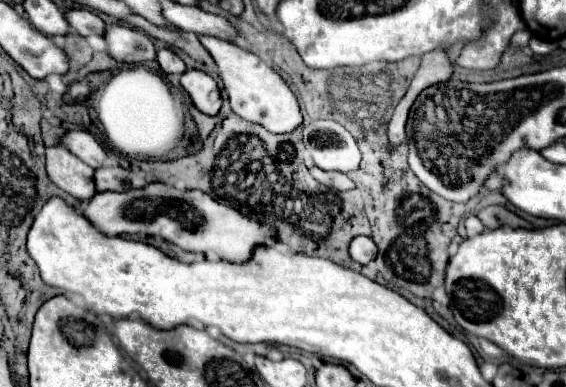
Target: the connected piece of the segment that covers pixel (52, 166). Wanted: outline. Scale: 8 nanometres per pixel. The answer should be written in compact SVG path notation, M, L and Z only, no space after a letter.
M64 146L46 148L46 172L58 188L78 200L90 200L96 194L94 170Z

